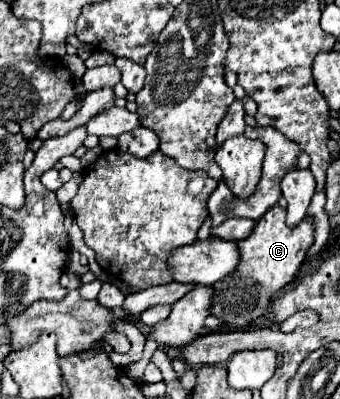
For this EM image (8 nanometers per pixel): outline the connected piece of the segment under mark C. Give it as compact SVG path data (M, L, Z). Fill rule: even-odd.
M273 206L265 216L257 220L251 236L237 244L241 262L237 264L235 272L213 284L209 314L217 316L223 324L233 328L243 328L249 322L261 318L267 312L273 296L277 296L287 284L291 284L297 278L311 244L313 244L311 218L305 218L297 228L289 228L285 224L285 210L281 206Z

